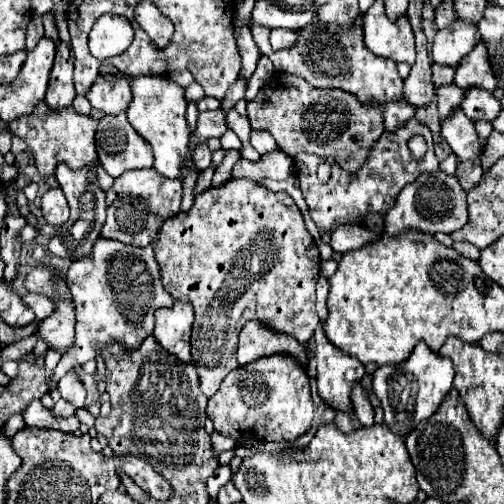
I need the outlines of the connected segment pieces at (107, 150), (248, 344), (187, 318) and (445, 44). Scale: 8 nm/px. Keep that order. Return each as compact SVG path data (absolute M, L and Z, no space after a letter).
M126 114L104 116L98 122L96 150L100 164L112 178L126 170L152 168L154 162L150 144L132 130Z
M254 320L248 322L242 332L240 332L240 342L238 342L238 364L250 364L252 360L260 360L264 356L272 356L272 354L286 354L296 358L296 362L300 362L304 366L304 370L308 368L308 360L306 360L306 352L304 348L288 334L280 334L280 332L272 332L266 326L262 326L260 322L256 324Z
M176 300L172 308L160 308L156 312L154 338L158 344L182 362L192 362L190 354L190 330L194 322L194 310L190 302Z
M456 20L450 28L438 30L432 60L444 66L458 66L460 60L476 46L476 26Z

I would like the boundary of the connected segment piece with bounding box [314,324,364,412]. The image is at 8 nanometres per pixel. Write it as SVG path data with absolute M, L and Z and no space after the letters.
M322 324L316 326L316 382L318 382L318 396L322 402L332 406L340 412L352 412L352 400L350 392L356 386L356 382L364 376L364 366L360 360L346 356L336 346L328 344L328 338L324 336Z

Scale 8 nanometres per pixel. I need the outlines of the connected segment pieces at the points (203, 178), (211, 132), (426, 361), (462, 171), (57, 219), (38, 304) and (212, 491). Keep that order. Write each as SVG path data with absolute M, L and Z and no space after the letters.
M210 165L205 171L199 174L196 188L193 192L193 197L211 187L212 174L214 172L215 168Z
M212 110L212 112L200 112L198 114L198 128L192 140L208 140L208 138L222 138L226 128L226 112L224 110Z
M420 342L412 356L398 366L380 366L374 372L372 388L376 398L380 400L380 406L384 410L384 424L398 432L398 436L406 438L412 428L416 428L418 422L426 420L436 412L436 408L442 404L444 396L452 390L454 380L454 366L448 358L442 358L440 354L432 352L424 342Z
M458 160L458 168L456 168L456 174L454 174L462 186L464 192L472 190L480 178L482 178L482 166L480 166L480 160L474 160L474 162L462 162Z
M52 188L48 190L44 196L42 196L42 216L48 224L52 226L60 226L68 220L68 202L66 202L66 196L60 188Z
M24 294L24 304L36 314L36 320L44 320L54 312L54 304L40 294Z
M218 466L218 470L208 478L208 496L210 500L216 502L216 496L218 496L218 490L230 482L232 478L232 472L230 472L230 466Z

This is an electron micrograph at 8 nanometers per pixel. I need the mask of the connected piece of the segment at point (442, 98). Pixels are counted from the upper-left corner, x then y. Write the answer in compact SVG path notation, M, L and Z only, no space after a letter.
M448 84L448 86L440 86L436 90L436 96L438 96L438 114L440 120L444 120L448 118L448 114L460 108L460 100L464 98L464 92L458 90L454 84Z

